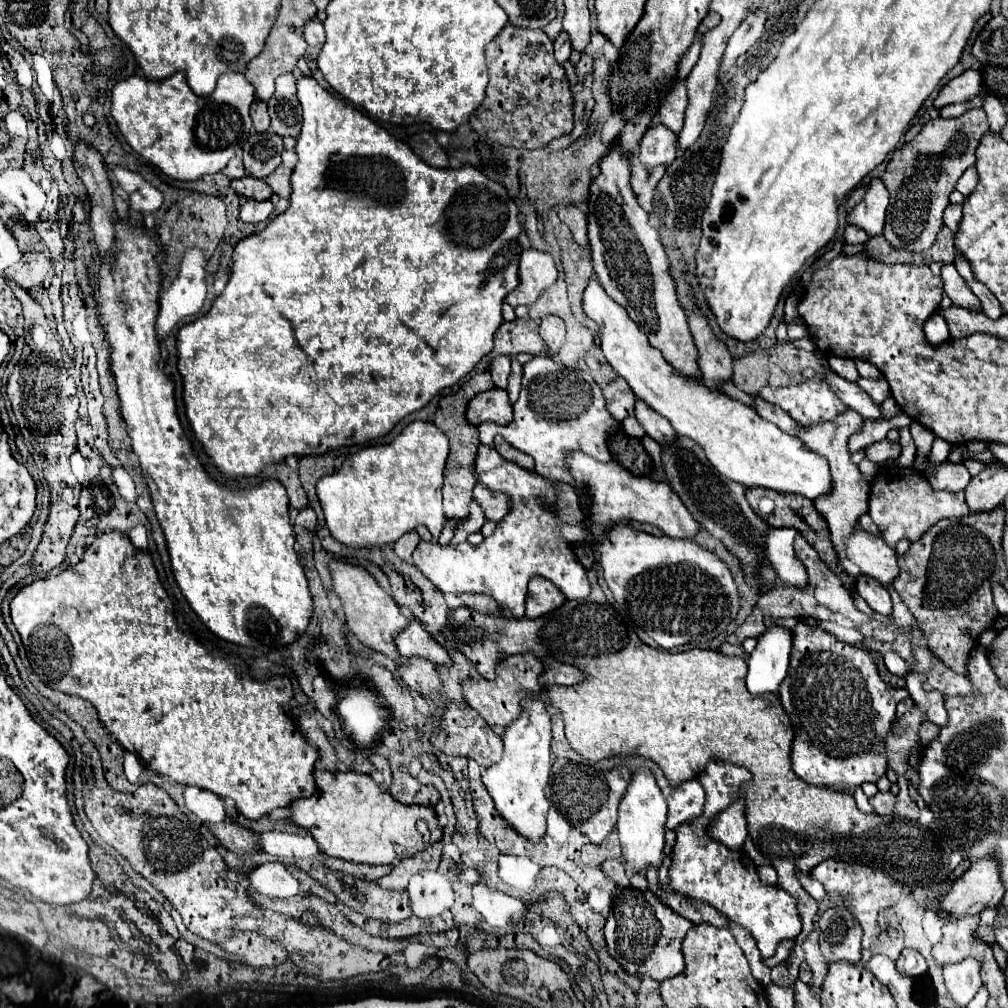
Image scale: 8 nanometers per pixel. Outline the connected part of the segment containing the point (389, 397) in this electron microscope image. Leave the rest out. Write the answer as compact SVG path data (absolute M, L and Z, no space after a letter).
M298 75L298 99L300 99L300 103L302 103L302 109L304 109L304 121L302 121L302 133L300 133L300 135L298 135L298 143L296 143L296 153L298 153L298 163L296 163L296 169L294 169L294 173L292 173L292 189L294 189L294 191L292 191L292 195L290 195L290 207L288 207L288 209L286 209L286 211L284 211L284 213L282 213L282 215L278 215L278 217L276 217L276 219L272 219L272 221L270 221L270 223L268 223L268 225L266 225L266 229L262 229L262 231L258 231L258 233L254 233L254 235L248 235L248 237L244 237L244 239L242 239L242 241L240 241L240 243L238 243L238 245L236 245L236 249L234 249L234 257L232 257L232 261L234 261L234 263L232 263L232 275L230 275L230 281L228 281L228 285L226 285L226 289L224 289L224 293L222 293L222 295L220 295L220 297L218 297L218 299L216 299L216 301L214 301L214 305L212 305L212 309L210 309L210 311L208 311L208 313L206 313L206 315L204 315L204 317L200 317L200 319L196 319L196 321L192 321L192 323L188 323L188 325L184 325L184 327L182 327L182 329L180 329L180 333L178 333L178 337L180 337L180 343L178 343L178 351L180 351L180 355L178 355L178 371L180 371L180 375L182 375L182 381L184 381L184 403L186 403L186 415L188 415L188 421L190 421L190 425L192 425L192 431L194 431L194 435L196 435L196 439L198 439L198 441L200 441L200 443L202 443L202 445L204 445L204 449L206 449L206 453L208 453L208 455L210 455L210 457L212 457L212 461L214 461L214 463L216 463L216 467L218 467L218 469L220 469L220 471L222 471L222 473L224 473L224 475L234 475L234 477L250 477L250 475L256 475L256 473L260 473L260 469L262 469L262 467L264 467L264 465L268 465L268 463L278 463L278 461L282 461L282 459L284 459L284 457L288 457L288 455L298 455L298 457L302 457L302 455L322 455L322 453L326 453L326 451L330 451L330 449L338 449L338 447L344 447L344 445L354 445L354 443L362 443L362 441L368 441L368 439L374 439L374 437L380 437L380 435L386 435L386 433L388 433L388 431L390 431L390 429L392 429L392 427L394 427L394 425L396 425L396 423L398 423L398 421L400 421L400 419L402 419L402 417L406 417L406 415L408 415L408 413L414 413L414 411L418 411L418 409L422 409L422 407L424 407L424 405L428 405L428 401L430 401L430 399L432 399L432 397L434 397L434 395L436 395L436 393L438 393L438 391L440 391L440 389L444 389L444 387L450 387L450 385L454 385L454 383L458 383L458 381L460 381L460 379L462 379L462 377L464 377L464 375L468 375L468 373L470 373L470 371L472 371L472 369L474 369L474 367L476 367L476 363L478 363L478 361L480 361L480 359L482 359L482 357L484 357L484 355L488 355L488 353L490 353L490 351L492 351L492 339L494 339L494 333L496 333L496 331L498 331L498 327L500 327L500 323L502 323L502 303L504 303L504 297L506 297L506 295L508 295L508 293L510 293L510 291L512 291L512 289L516 289L516 287L518 287L518 283L520 283L520 277L518 277L518 261L520 261L520 253L522 253L522 247L520 247L520 243L518 243L518 235L520 235L520 233L522 233L522 215L520 215L520 211L518 211L518 205L516 205L516 203L514 203L514 199L512 199L512 197L510 197L510 195L508 195L508 191L506 191L506 187L504 187L504 185L502 185L502 183L498 183L498 181L494 181L494 179L490 179L490 177L486 177L486 175L484 175L484 173L482 173L482 171L480 171L480 169L476 169L476 167L472 167L472 165L468 165L468 163L466 163L466 165L462 165L462 167L458 167L458 169L452 169L452 167L448 167L448 169L436 169L436 167L430 167L430 165L426 165L426 163L424 163L424 161L422 161L422 159L420 159L420 157L418 157L418 155L416 155L416 153L414 153L414 151L412 151L412 149L410 149L410 147L408 147L408 145L406 145L406 143L404 143L404 141L400 141L400 139L396 139L396 137L394 137L394 135L390 135L390 133L388 133L388 131L386 131L386 129L384 129L384 127L380 127L380 125L378 125L378 123L374 123L374 121L372 121L372 119L370 119L370 117L366 117L366 115L364 115L364 113L360 113L360 111L358 111L358 109L354 109L354 107L352 107L352 105L348 105L348 103L346 103L346 101L342 101L342 99L338 99L338 97L334 97L334 95L330 95L330 93L328 93L328 91L324 91L324 89L322 89L322 87L320 87L320 85L318 85L318 83L316 83L316 79L314 79L314 77L302 77L302 75Z

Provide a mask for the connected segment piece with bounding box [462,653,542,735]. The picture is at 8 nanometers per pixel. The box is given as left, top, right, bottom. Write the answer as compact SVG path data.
M532 653L504 657L504 659L500 659L496 663L496 679L494 681L488 681L484 677L470 677L470 679L462 681L464 699L466 699L466 703L470 707L480 711L480 715L486 719L486 723L498 735L504 735L504 727L508 723L512 723L512 719L516 719L520 715L520 699L526 697L524 691L526 689L530 689L530 691L540 689L540 685L538 685L540 671L542 671L542 663Z

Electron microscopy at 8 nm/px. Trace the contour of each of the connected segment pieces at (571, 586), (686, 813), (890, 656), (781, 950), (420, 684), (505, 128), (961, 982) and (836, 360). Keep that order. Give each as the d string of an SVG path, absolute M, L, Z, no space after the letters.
M480 445L478 448L478 459L476 465L480 467L478 471L478 483L486 485L492 491L504 491L512 497L512 511L500 521L498 529L486 537L480 545L470 545L470 543L460 543L460 545L448 545L448 547L438 547L432 541L420 541L414 555L412 563L442 591L442 593L486 593L496 597L496 601L516 619L522 619L522 607L526 601L526 583L534 575L542 575L550 579L564 595L566 599L586 599L590 595L590 583L586 577L586 569L580 565L575 553L572 553L570 545L564 541L560 535L560 519L554 515L552 509L548 509L550 503L556 501L556 489L552 483L548 483L544 477L524 471L516 463L504 461L498 452L490 446Z
M690 779L680 787L674 787L672 795L668 797L666 827L676 829L680 821L688 821L700 815L702 807L704 807L704 789L696 779Z
M888 651L888 653L884 655L884 663L886 663L888 671L890 671L892 675L896 675L896 677L904 677L906 671L908 671L904 659L902 659L896 651Z
M786 939L783 940L775 953L775 956L768 958L768 959L764 959L764 963L766 963L766 965L768 965L768 967L772 968L776 965L778 965L779 963L783 962L785 959L788 958L790 950L792 949L792 947L794 946L794 940L793 939Z
M414 655L414 657L406 659L406 661L402 661L398 665L398 671L400 671L402 681L410 689L418 691L420 695L428 695L432 691L440 691L442 689L442 683L438 679L438 673L436 673L434 665L428 659L424 659L424 657L416 657Z
M506 25L502 33L486 45L486 63L490 71L486 97L482 101L482 107L478 107L470 117L470 125L478 135L488 137L498 145L510 145L518 149L542 149L552 139L574 129L574 99L570 91L570 81L564 67L554 57L552 41L542 29L520 29L514 25Z
M966 957L960 963L950 963L944 967L944 981L952 999L960 1005L968 1005L972 997L982 987L980 979L980 961Z
M830 357L828 359L828 363L830 363L830 367L840 375L840 377L844 377L844 379L848 379L848 381L858 381L858 371L856 371L856 365L854 365L854 361L852 359L844 359L844 357Z

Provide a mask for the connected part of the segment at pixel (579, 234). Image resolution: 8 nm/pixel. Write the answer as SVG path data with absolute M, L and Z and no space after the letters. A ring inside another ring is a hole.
M556 207L558 209L558 215L560 219L570 227L572 235L574 235L574 241L588 249L588 233L586 233L586 225L588 225L588 219L586 219L586 213L582 213L578 207Z

